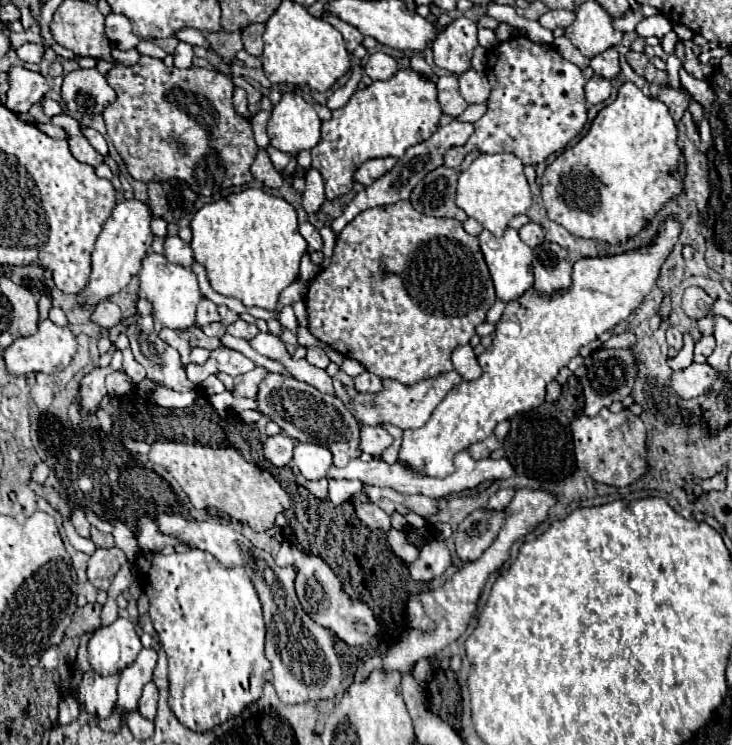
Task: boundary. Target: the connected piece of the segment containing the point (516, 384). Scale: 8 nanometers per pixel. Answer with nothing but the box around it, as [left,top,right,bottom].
[399,218,681,478]

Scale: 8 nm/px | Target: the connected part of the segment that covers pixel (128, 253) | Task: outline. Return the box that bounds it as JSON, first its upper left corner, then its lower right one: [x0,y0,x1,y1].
[77,200,153,306]

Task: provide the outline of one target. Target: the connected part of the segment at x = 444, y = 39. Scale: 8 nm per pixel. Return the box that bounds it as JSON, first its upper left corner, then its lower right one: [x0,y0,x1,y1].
[433,18,477,76]

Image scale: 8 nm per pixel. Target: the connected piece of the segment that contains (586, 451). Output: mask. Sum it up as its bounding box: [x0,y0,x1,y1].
[571,408,649,486]

